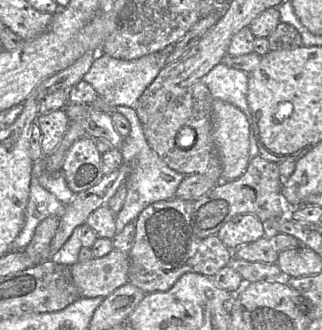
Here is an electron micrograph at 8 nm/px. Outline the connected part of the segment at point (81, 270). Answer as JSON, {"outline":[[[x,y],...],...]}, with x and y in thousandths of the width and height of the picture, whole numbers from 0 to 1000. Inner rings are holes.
{"outline":[[[351,752],[332,773],[217,806],[248,900],[332,900],[398,855],[401,776]]]}

